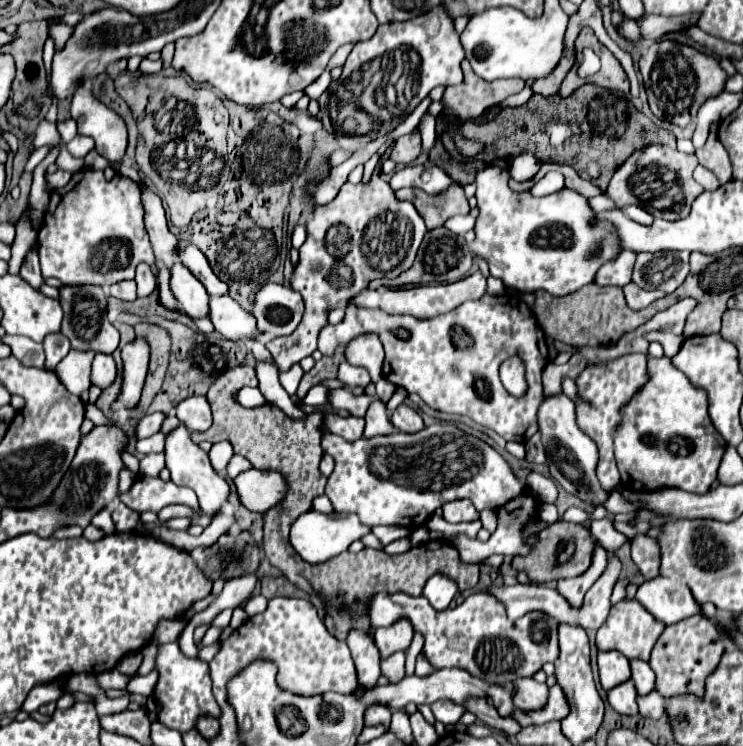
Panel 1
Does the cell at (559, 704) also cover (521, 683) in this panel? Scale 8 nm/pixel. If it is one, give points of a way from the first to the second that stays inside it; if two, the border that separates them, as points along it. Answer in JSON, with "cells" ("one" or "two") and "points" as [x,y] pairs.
{"cells":"two","points":[[515,709],[523,710],[526,712],[535,712],[538,710],[543,710],[546,707],[546,704],[548,703],[550,688]]}

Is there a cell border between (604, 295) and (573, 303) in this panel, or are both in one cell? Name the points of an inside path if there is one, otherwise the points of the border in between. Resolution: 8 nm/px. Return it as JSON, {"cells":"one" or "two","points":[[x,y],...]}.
{"cells":"one","points":[[589,304]]}

